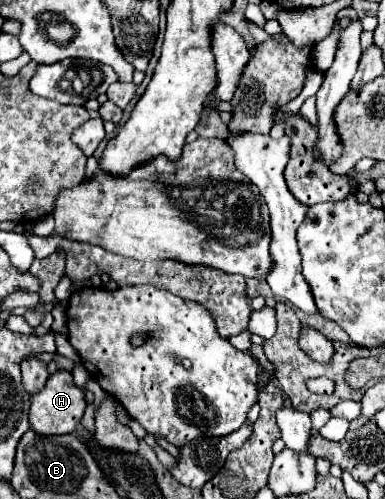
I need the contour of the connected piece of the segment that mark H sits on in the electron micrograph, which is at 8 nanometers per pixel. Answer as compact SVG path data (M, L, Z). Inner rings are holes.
M55 371L49 375L45 387L31 397L31 411L29 411L29 423L31 429L41 435L65 435L75 433L79 429L83 411L87 407L85 393L73 383L73 377L69 371Z

